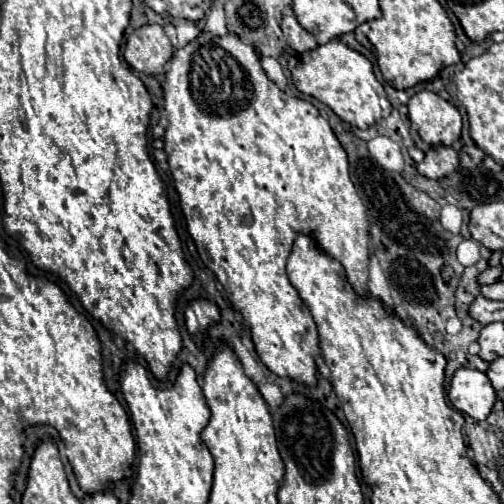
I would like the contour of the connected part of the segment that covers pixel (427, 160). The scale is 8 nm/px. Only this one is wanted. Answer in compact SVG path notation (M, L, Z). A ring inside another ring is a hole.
M432 147L426 151L422 163L418 163L418 173L428 179L442 179L452 171L458 171L460 155L452 147Z

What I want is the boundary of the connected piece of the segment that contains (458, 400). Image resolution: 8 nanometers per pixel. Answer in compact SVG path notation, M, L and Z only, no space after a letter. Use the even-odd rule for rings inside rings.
M460 367L452 377L448 399L460 413L482 421L494 407L496 391L486 373L470 367Z

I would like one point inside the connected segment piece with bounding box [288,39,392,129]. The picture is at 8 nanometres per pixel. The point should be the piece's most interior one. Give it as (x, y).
(340, 77)

